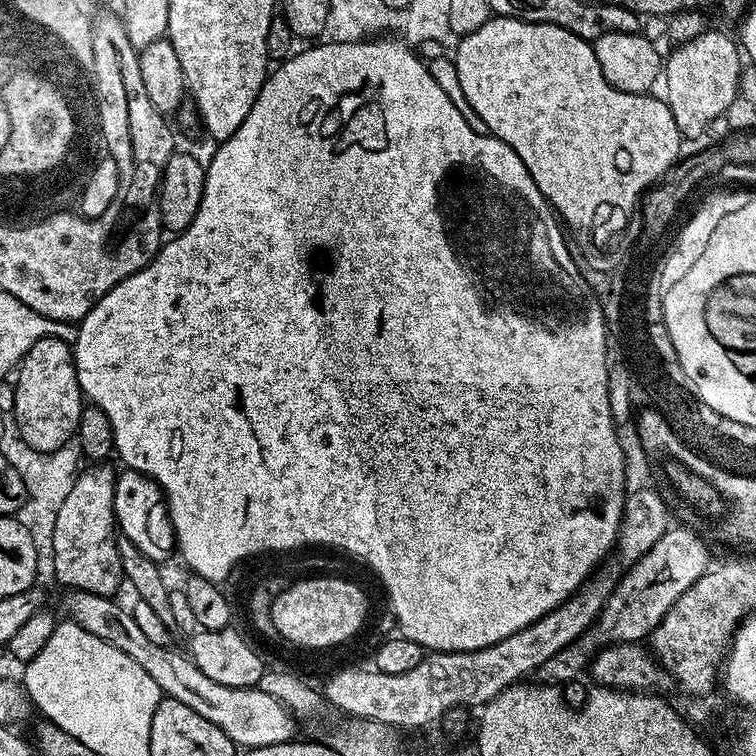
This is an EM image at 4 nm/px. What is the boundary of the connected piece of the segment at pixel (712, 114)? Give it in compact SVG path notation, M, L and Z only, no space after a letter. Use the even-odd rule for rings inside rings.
M709 30L703 32L698 38L677 45L671 50L672 52L669 58L667 55L665 59L662 72L662 88L664 84L666 90L664 99L667 105L670 106L674 122L678 125L681 137L687 141L688 139L703 139L708 124L710 124L714 118L727 113L735 105L739 97L740 73L744 68L741 49L733 37L731 39L722 32Z

